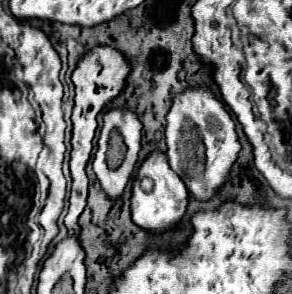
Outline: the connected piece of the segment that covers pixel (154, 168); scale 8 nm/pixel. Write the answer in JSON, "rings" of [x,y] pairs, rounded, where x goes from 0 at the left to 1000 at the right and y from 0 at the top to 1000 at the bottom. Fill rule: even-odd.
{"rings":[[[551,510],[517,517],[483,565],[469,571],[462,612],[455,612],[455,660],[449,660],[449,721],[455,721],[455,755],[469,769],[483,769],[490,782],[510,789],[558,789],[586,769],[599,769],[640,707],[640,639],[627,626],[627,612],[579,571],[572,551],[572,524]],[[490,605],[517,605],[524,612],[524,639],[510,653],[497,653],[483,639],[483,612]]]}

